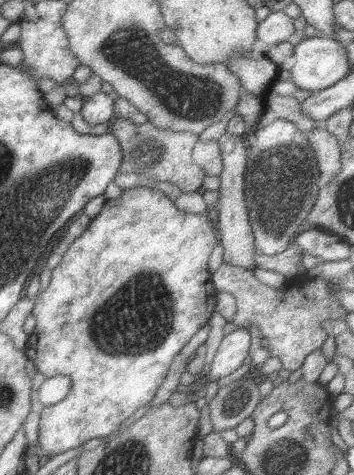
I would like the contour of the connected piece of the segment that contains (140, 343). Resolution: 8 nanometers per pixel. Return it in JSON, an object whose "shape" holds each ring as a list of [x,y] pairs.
{"shape":[[[135,187],[135,189],[125,189],[119,197],[115,199],[107,199],[103,209],[99,211],[99,215],[95,219],[91,219],[89,227],[69,245],[69,249],[63,253],[63,259],[59,261],[59,265],[53,269],[51,273],[51,283],[47,289],[43,289],[33,305],[33,317],[37,321],[35,331],[29,335],[27,345],[25,345],[25,355],[33,361],[33,365],[37,367],[37,371],[45,377],[53,377],[53,375],[67,375],[71,379],[71,387],[65,399],[61,399],[59,403],[47,405],[45,409],[39,411],[39,445],[41,445],[41,455],[51,453],[51,457],[55,457],[57,453],[65,453],[69,449],[75,449],[79,445],[93,445],[105,437],[113,437],[123,425],[127,425],[131,421],[131,415],[137,409],[143,409],[145,405],[151,403],[151,399],[155,397],[157,389],[163,385],[169,367],[173,363],[173,359],[179,355],[179,351],[183,347],[187,347],[187,343],[191,341],[191,337],[203,329],[213,313],[215,307],[215,287],[211,281],[211,271],[207,271],[207,259],[211,255],[211,249],[217,245],[219,241],[215,239],[215,231],[211,227],[211,223],[207,221],[207,213],[185,213],[181,209],[175,207],[175,203],[159,189],[147,189],[147,187]]]}

